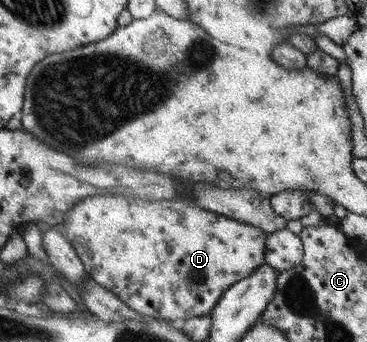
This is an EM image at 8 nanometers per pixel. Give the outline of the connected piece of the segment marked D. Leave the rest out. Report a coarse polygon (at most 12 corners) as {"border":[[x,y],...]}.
{"border":[[85,196],[88,278],[165,322],[264,265],[261,229],[184,200]]}

